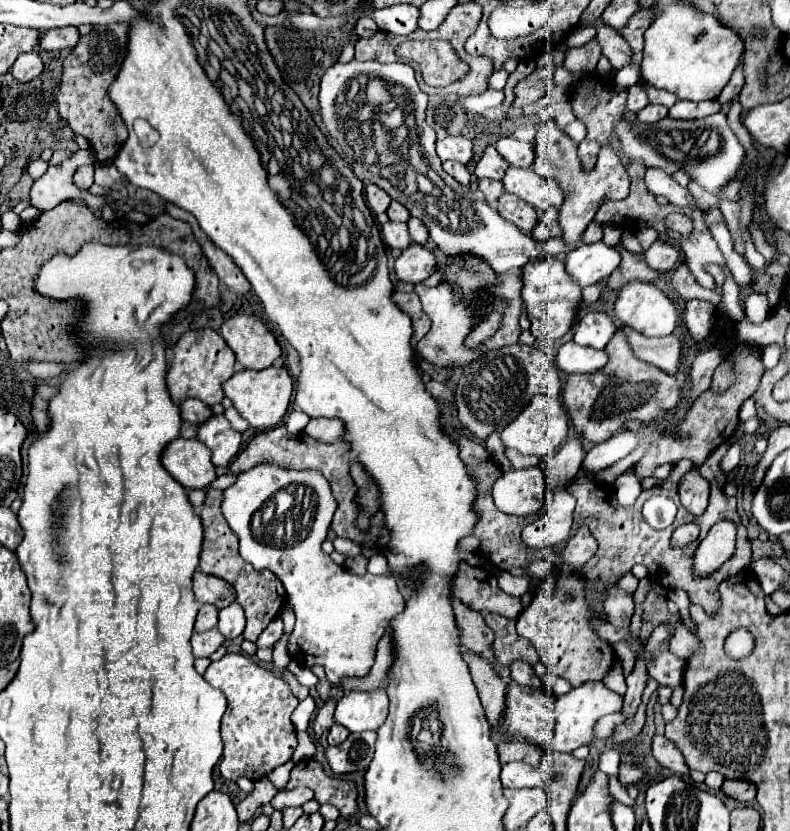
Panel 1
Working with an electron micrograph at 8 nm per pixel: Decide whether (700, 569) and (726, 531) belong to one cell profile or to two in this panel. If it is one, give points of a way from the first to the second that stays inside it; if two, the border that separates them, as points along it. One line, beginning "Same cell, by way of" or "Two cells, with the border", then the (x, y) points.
Same cell, by way of (715, 551)

